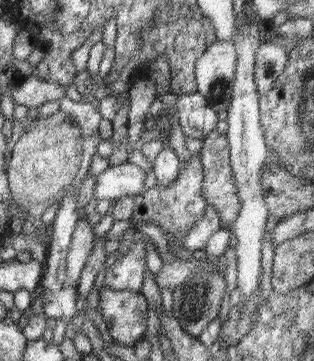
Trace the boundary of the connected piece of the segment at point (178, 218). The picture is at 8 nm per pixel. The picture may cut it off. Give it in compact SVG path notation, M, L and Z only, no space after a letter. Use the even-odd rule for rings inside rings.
M200 153L192 154L192 161L183 165L172 185L160 185L147 190L136 196L137 202L134 205L132 221L154 220L155 224L161 226L164 234L170 233L174 240L182 245L182 235L188 233L198 218L206 213L207 202L202 195L202 186L205 184L205 170L200 163Z

